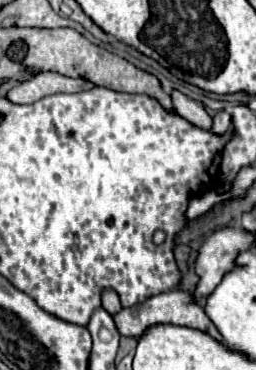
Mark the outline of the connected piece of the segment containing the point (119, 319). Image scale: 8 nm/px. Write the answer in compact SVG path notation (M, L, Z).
M167 291L167 293L159 293L153 295L151 299L135 305L135 307L123 307L117 315L113 315L115 319L115 327L119 331L119 335L131 335L131 337L139 337L149 325L157 325L157 323L171 323L171 325L185 325L191 329L199 329L203 333L209 333L213 339L221 341L219 331L215 329L215 325L211 323L211 319L205 315L205 311L195 303L193 295L187 291Z

